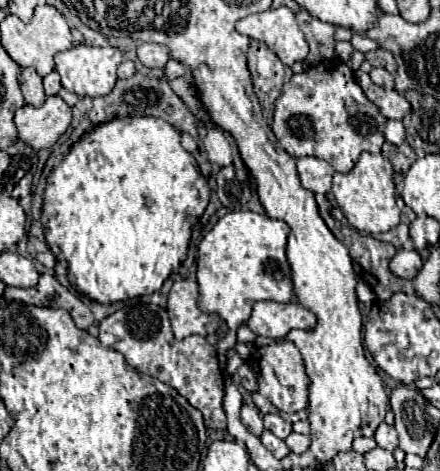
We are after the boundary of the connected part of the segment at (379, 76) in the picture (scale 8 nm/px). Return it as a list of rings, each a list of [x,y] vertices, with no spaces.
[[[377,67],[377,69],[373,69],[369,75],[371,75],[371,79],[373,79],[375,85],[385,87],[385,89],[393,89],[393,75],[391,75],[387,69]]]

